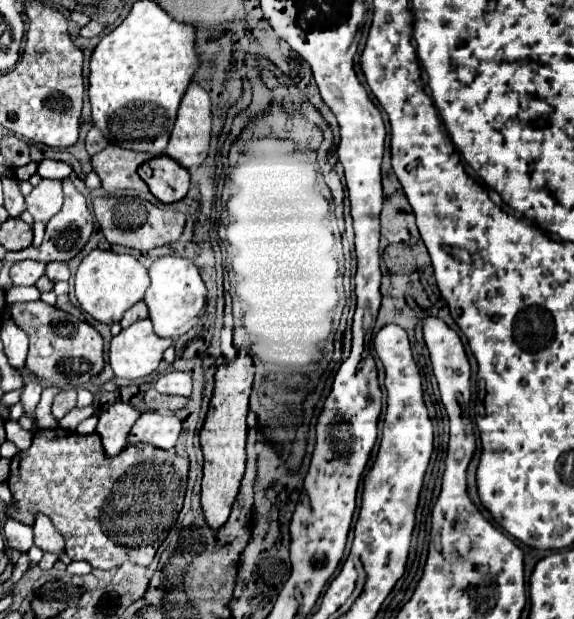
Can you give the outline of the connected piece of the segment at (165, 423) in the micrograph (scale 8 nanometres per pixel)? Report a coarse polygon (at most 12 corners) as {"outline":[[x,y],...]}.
{"outline":[[142,413],[128,443],[174,449],[182,431],[176,415]]}

